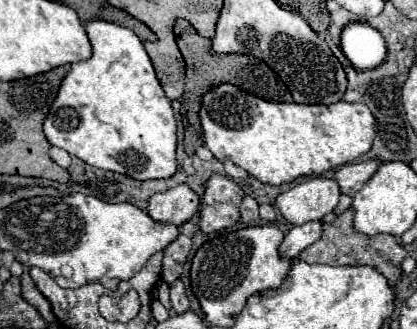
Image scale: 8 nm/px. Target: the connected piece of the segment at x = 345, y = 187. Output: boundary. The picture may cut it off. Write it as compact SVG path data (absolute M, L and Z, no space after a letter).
M365 160L359 164L345 164L337 170L335 180L341 186L343 194L355 194L363 188L363 184L367 184L367 180L377 172L377 168L381 166L379 160Z

